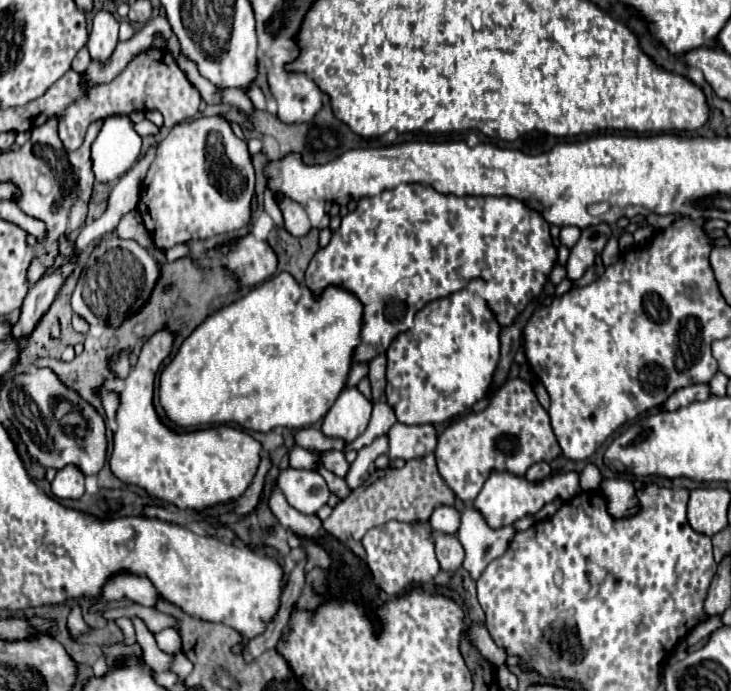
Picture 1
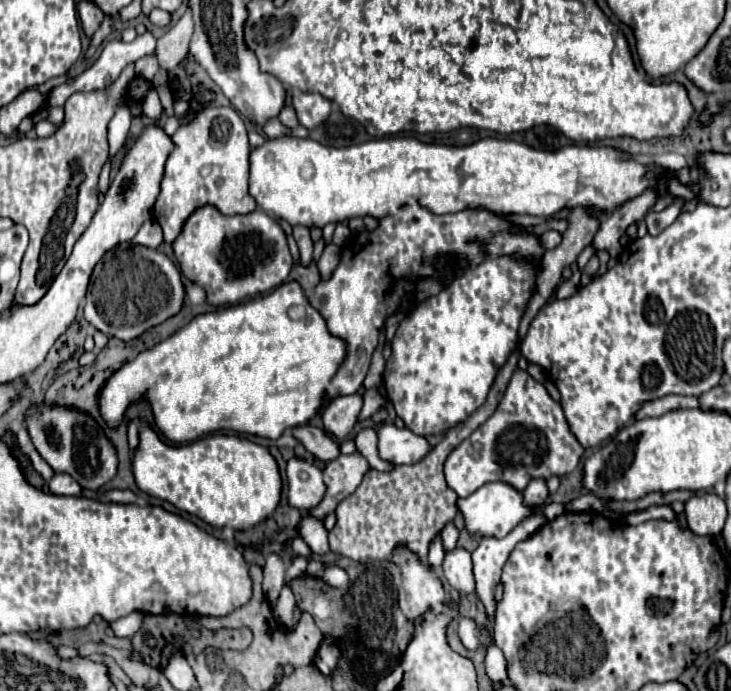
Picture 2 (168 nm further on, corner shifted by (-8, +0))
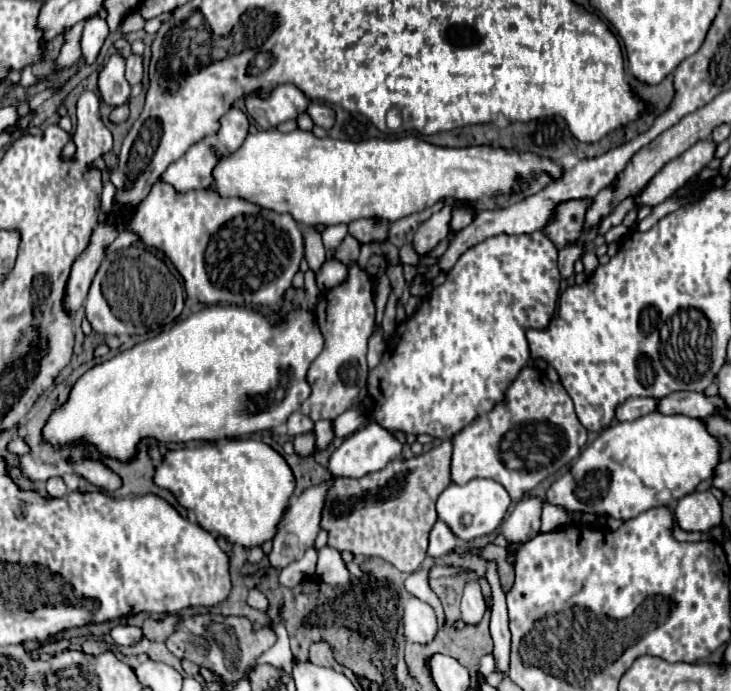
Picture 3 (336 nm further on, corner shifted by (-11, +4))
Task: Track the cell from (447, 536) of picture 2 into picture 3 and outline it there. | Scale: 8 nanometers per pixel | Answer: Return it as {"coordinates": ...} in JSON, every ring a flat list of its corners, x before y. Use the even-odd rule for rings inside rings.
{"coordinates":[[438,521,430,531,428,555,430,557,442,557,442,555,450,553,454,547,456,547,456,537,452,535,452,529,444,521]]}

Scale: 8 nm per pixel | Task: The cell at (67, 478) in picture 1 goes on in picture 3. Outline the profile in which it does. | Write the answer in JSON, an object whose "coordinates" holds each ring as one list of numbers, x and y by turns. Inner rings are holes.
{"coordinates":[[50,477,48,485,46,485,46,491,48,491,50,497,64,497,68,493,68,487,66,487,62,477]]}

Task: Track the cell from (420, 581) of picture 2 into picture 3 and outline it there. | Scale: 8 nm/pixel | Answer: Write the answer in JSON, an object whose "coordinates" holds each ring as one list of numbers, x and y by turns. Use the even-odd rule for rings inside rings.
{"coordinates":[[412,597,406,601,404,605,404,635,408,641,414,641,414,643,428,643,434,639,438,631,438,621,436,621,436,611]]}

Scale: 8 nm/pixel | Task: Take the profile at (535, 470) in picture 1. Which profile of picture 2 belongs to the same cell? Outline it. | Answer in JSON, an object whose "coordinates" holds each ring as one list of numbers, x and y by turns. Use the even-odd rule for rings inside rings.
{"coordinates":[[533,479,523,491,523,505,529,509,543,505,545,499,547,499,547,485,543,479]]}

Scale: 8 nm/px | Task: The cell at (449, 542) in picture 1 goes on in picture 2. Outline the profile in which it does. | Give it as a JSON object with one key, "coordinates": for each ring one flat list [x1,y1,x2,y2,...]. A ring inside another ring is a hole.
{"coordinates":[[453,549,453,551,446,552,442,563,445,579,459,593,473,593,475,591,472,568,471,555,465,549]]}

